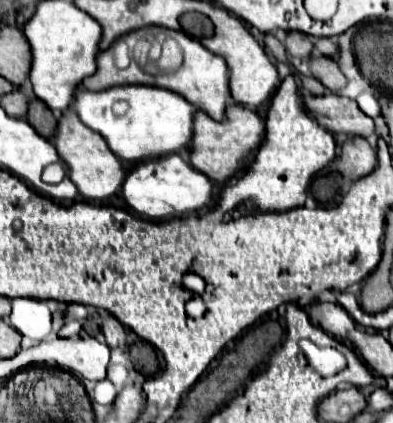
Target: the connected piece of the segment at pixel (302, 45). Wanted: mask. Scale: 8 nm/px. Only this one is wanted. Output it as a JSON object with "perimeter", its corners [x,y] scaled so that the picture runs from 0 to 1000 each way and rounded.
{"perimeter":[[[753,71],[728,76],[723,109],[738,132],[758,132],[758,137],[789,137],[799,123],[799,104],[794,104],[789,85],[774,76],[753,76]]]}

